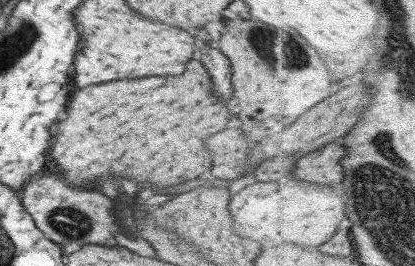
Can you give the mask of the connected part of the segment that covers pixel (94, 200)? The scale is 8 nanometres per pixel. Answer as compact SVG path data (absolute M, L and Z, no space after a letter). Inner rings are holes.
M35 173L22 187L22 205L32 217L32 223L38 227L44 237L52 243L66 245L104 245L114 247L114 235L118 233L116 219L110 209L110 199L92 191L72 191L58 173ZM68 215L68 217L58 217Z

